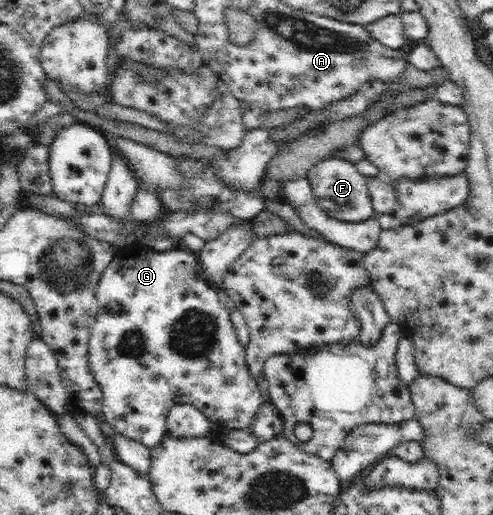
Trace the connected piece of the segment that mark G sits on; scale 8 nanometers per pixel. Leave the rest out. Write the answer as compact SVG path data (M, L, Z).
M139 242L122 246L122 248L117 249L113 260L109 262L109 266L101 274L97 284L96 299L98 300L98 312L88 340L88 361L91 372L94 374L95 380L103 393L102 415L105 416L105 421L111 424L114 434L141 441L149 449L159 445L159 441L168 434L165 430L166 418L171 407L175 405L175 401L173 401L175 400L175 394L182 396L183 403L193 405L199 409L199 412L203 413L208 420L226 425L229 430L252 426L253 422L255 422L255 415L262 403L258 380L251 376L246 363L246 347L238 339L229 311L220 301L218 290L211 286L199 271L199 257L196 253L177 248L157 252L146 243Z

